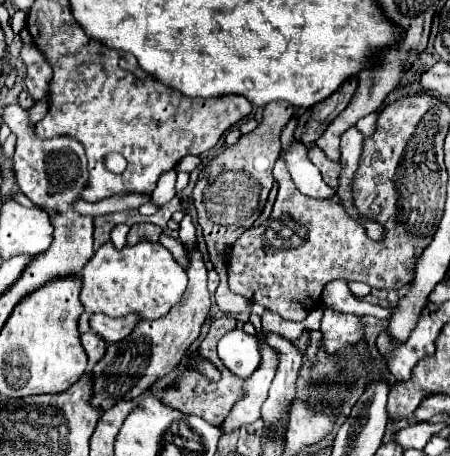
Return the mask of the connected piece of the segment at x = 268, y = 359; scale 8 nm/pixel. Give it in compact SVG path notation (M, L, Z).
M264 343L262 349L262 365L250 375L250 379L244 381L244 395L238 399L238 403L232 407L230 415L222 423L222 431L230 433L242 425L254 423L260 419L260 407L268 397L270 383L274 379L278 361L276 361L276 351Z

